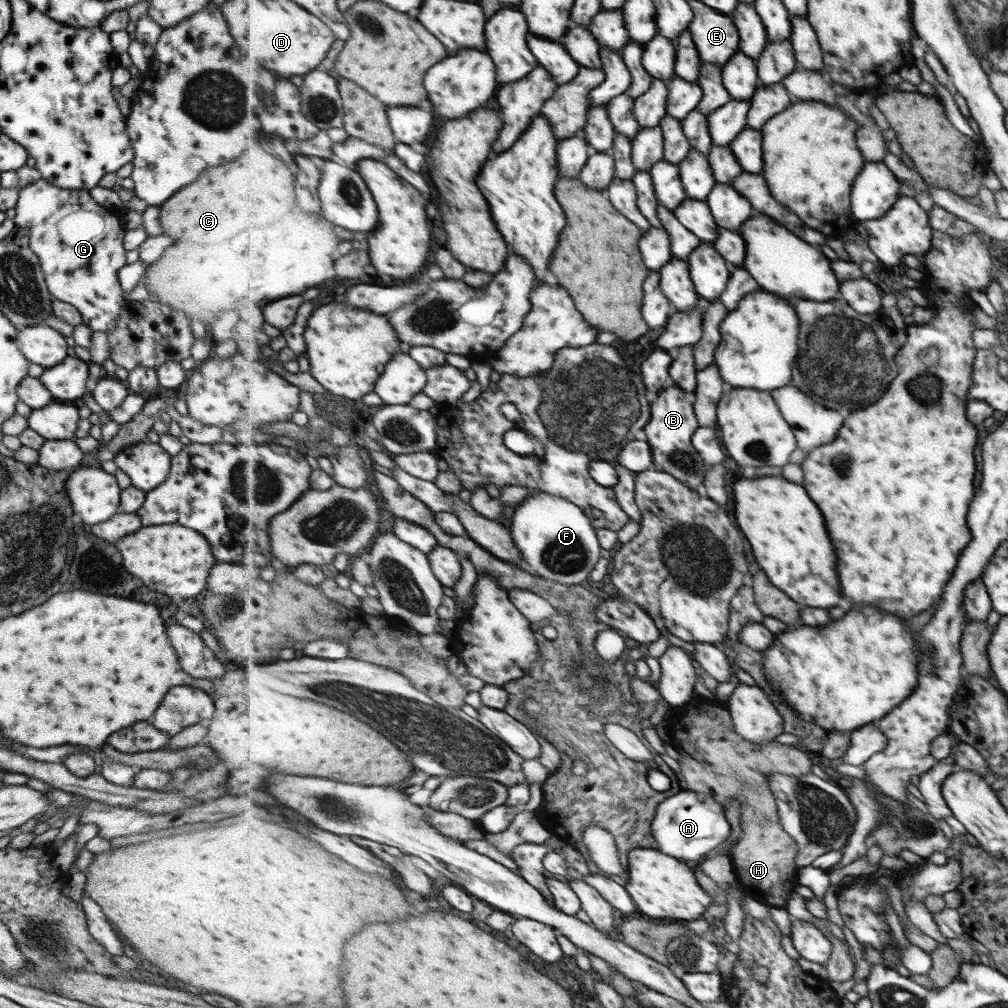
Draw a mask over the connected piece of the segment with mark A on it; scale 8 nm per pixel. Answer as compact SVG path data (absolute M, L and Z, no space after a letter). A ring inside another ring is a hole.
M689 788L678 791L660 805L652 822L652 833L657 839L658 849L689 863L689 866L697 866L713 848L731 836L733 828L725 813L725 806L707 794Z

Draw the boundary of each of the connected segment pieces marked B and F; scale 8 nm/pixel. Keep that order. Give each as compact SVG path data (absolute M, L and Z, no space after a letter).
M670 384L658 392L653 402L653 420L646 426L648 443L652 446L655 468L671 473L691 488L704 484L709 467L705 459L693 444L693 435L700 427L694 403L687 400L685 389L677 384Z
M538 491L523 499L513 512L510 531L525 563L529 564L539 576L567 586L577 585L583 580L590 581L590 574L601 558L600 537L592 520L582 508L560 496Z

